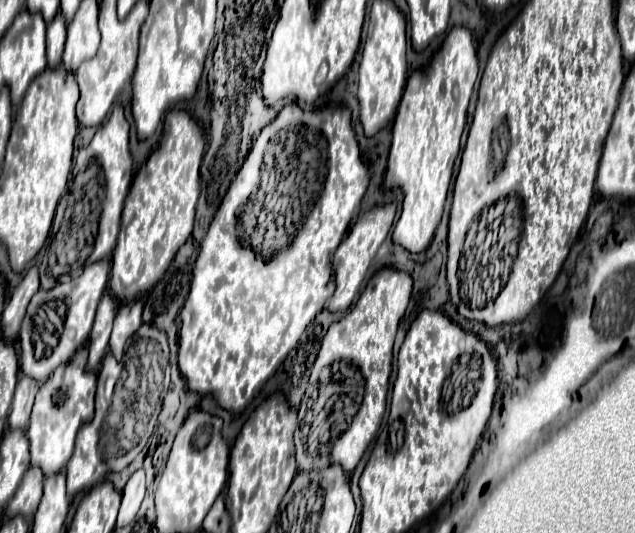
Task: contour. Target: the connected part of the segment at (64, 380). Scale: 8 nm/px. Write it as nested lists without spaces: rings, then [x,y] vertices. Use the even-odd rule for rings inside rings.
[[[87,344],[73,354],[69,364],[61,366],[45,384],[41,384],[30,415],[27,438],[31,442],[31,464],[39,466],[45,476],[57,474],[65,468],[73,454],[75,436],[83,422],[93,420],[93,398],[95,398],[95,372],[85,370]],[[65,368],[65,370],[63,370]]]

